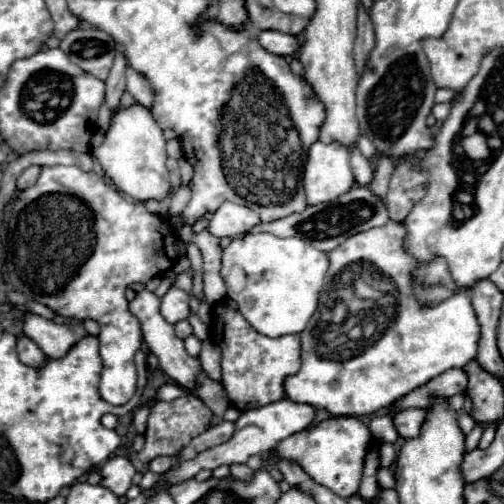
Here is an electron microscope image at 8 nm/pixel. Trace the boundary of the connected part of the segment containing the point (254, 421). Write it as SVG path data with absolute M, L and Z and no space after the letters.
M287 398L283 400L277 400L277 402L271 402L267 406L261 406L261 408L255 408L255 410L247 410L247 412L241 412L239 418L235 420L235 432L233 436L219 444L219 446L213 446L211 450L205 450L203 454L199 454L197 458L193 458L191 462L183 462L179 464L175 470L167 472L167 478L163 478L161 474L157 476L155 472L145 472L143 474L143 480L141 480L141 490L145 490L147 486L155 486L155 482L163 482L163 486L169 486L171 482L183 482L187 478L193 478L199 470L207 468L207 470L215 470L217 466L233 466L233 464L245 464L249 456L253 454L267 454L269 450L277 448L277 444L285 438L289 438L291 434L295 432L301 432L309 426L309 422L313 420L315 416L315 408L309 406L309 404L297 404L297 402L291 402Z

